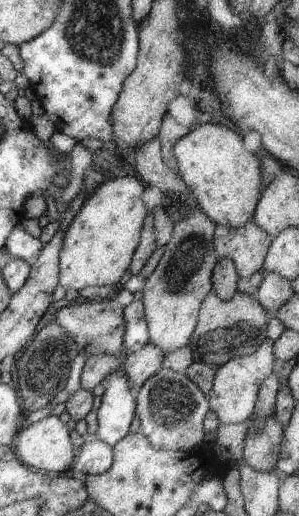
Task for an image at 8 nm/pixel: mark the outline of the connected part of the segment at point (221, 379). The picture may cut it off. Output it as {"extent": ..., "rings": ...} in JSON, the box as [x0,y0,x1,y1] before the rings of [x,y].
{"extent":[207,338,277,424],"rings":[[[265,338],[255,354],[241,356],[241,358],[229,358],[223,366],[215,370],[213,386],[207,398],[209,398],[209,410],[215,414],[219,424],[241,424],[251,418],[257,392],[259,392],[259,384],[263,378],[267,378],[267,374],[271,374],[273,364],[277,364],[273,356],[273,340]]]}

